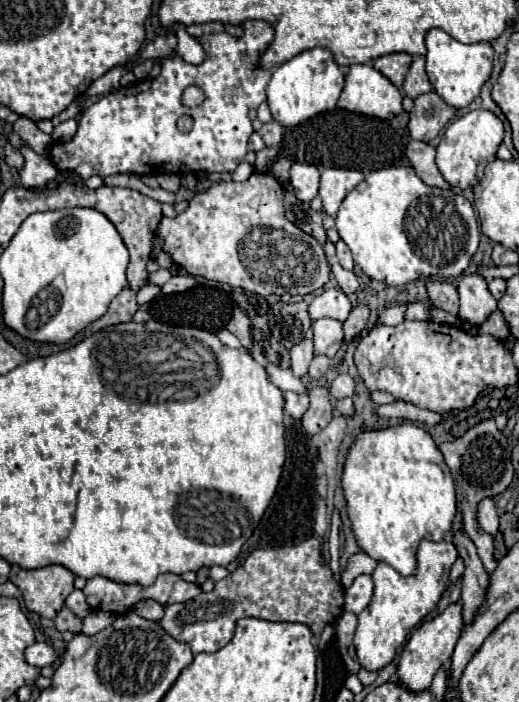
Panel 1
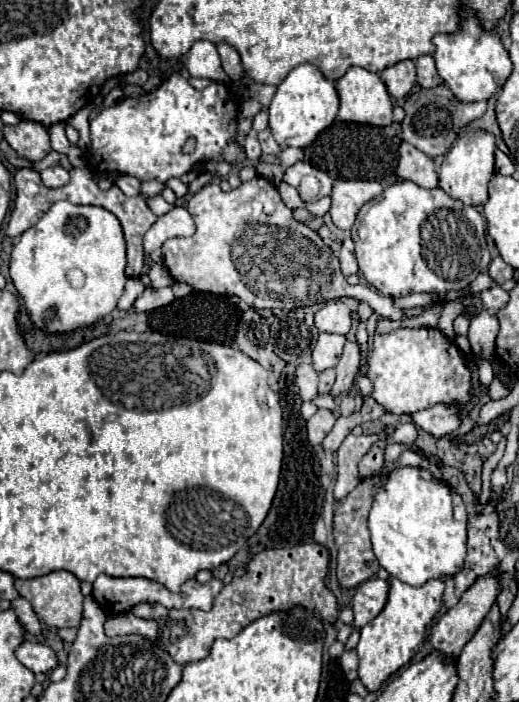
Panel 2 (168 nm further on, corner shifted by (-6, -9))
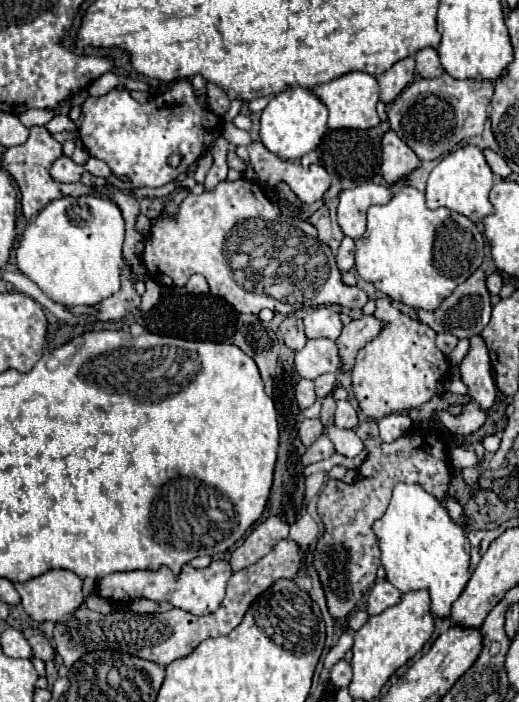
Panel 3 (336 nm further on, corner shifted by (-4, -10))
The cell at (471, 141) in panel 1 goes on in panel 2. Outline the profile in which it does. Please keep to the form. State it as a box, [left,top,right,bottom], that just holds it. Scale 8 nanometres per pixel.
[439,131,497,207]

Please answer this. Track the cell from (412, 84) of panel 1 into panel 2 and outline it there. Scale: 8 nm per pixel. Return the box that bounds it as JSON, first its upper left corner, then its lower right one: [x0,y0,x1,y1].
[415,55,441,89]

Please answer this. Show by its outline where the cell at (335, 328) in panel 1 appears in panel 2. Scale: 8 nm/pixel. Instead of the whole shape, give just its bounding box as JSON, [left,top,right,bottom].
[311,333,345,371]

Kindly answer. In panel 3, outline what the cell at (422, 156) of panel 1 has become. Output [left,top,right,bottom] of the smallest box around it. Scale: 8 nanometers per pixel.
[383,130,421,184]

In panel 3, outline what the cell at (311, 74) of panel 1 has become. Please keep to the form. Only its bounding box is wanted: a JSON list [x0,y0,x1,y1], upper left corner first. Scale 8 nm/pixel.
[261,86,327,160]

